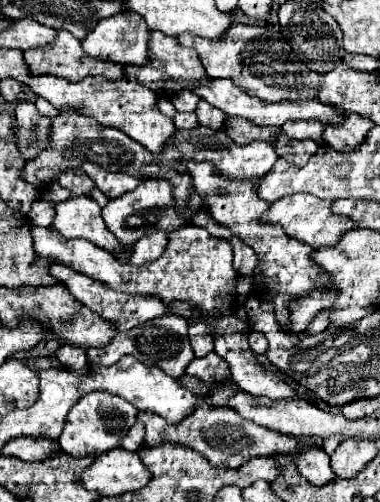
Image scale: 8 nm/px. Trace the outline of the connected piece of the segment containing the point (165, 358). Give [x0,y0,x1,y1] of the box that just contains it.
[86,316,194,376]

